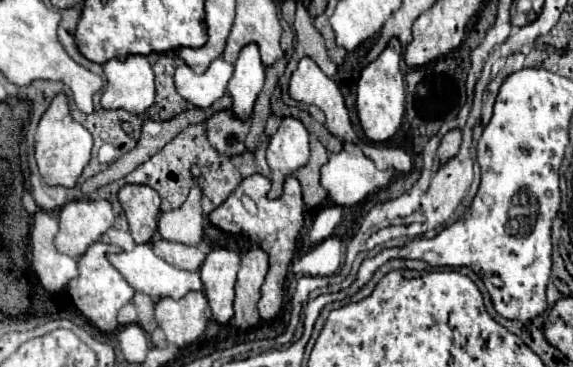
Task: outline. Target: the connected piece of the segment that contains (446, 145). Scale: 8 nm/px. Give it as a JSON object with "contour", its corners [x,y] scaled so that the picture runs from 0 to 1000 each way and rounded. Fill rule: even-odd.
{"contour":[[[803,349],[785,354],[785,360],[771,376],[771,387],[768,387],[764,436],[768,436],[768,441],[778,441],[778,431],[789,431],[792,420],[799,420],[803,387],[806,387],[806,354],[803,354]]]}

